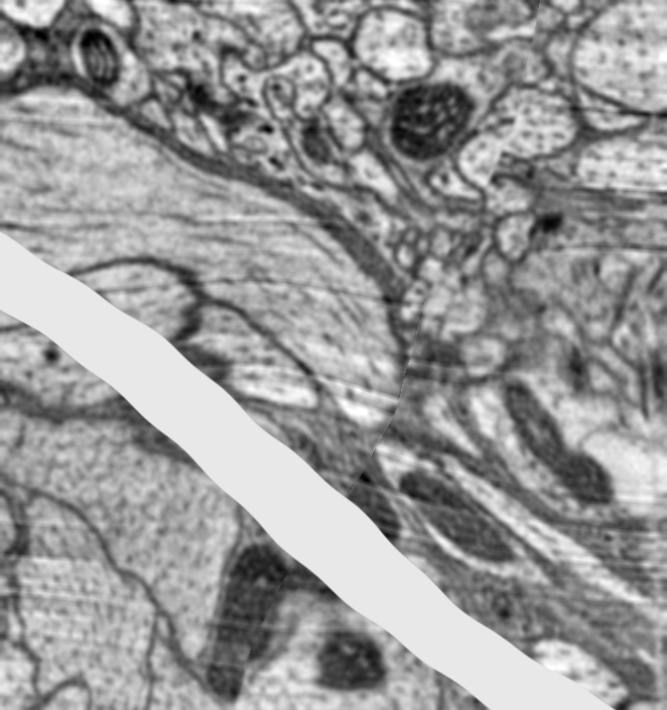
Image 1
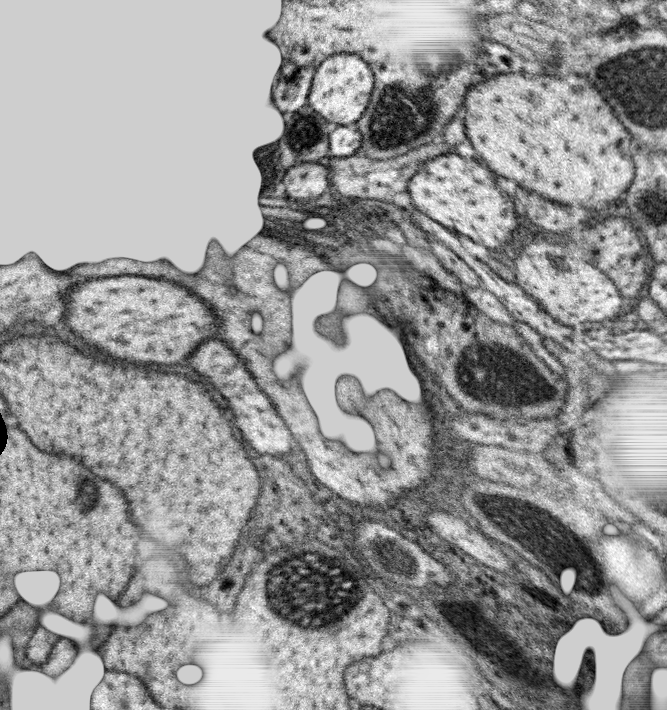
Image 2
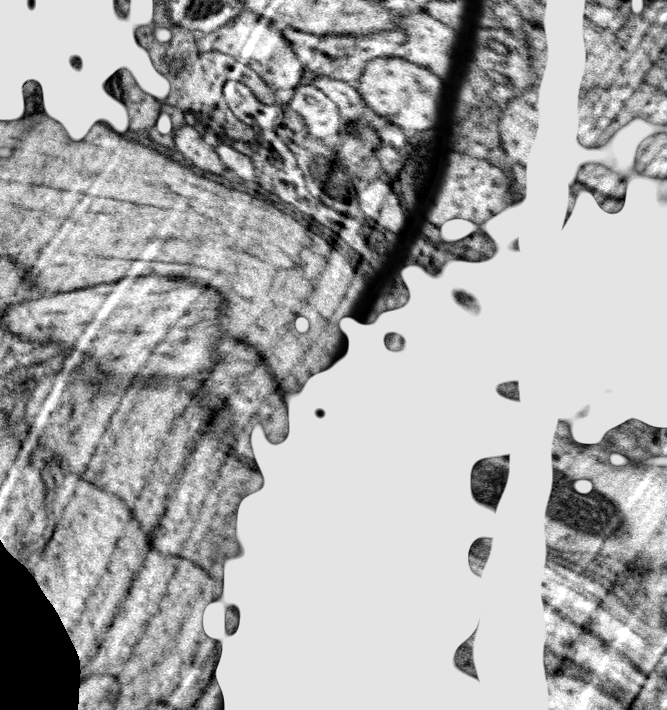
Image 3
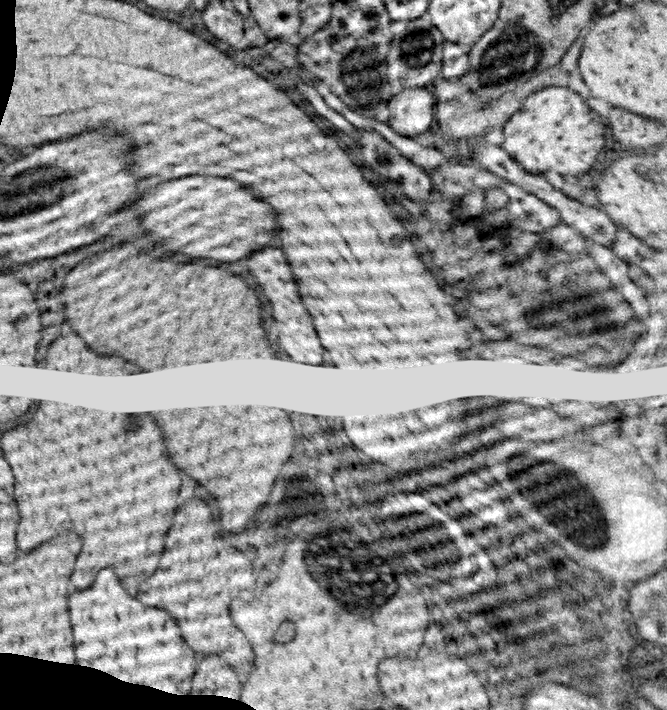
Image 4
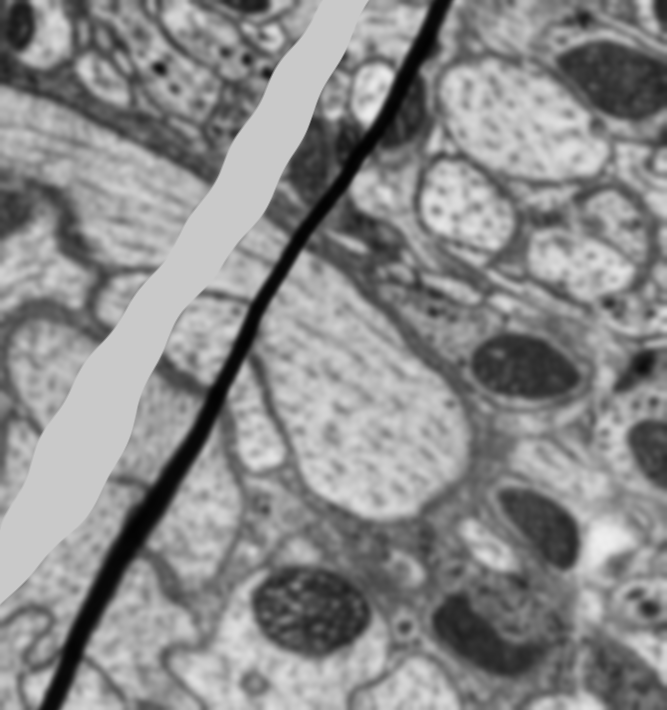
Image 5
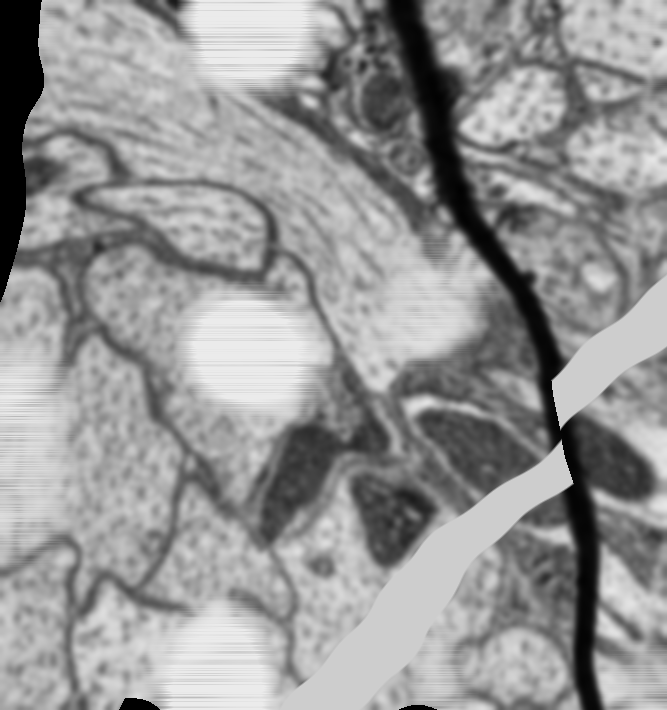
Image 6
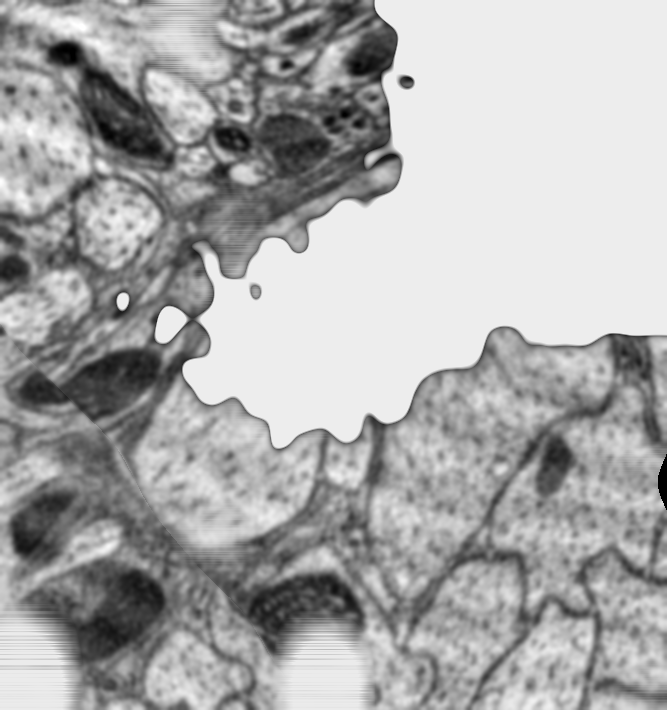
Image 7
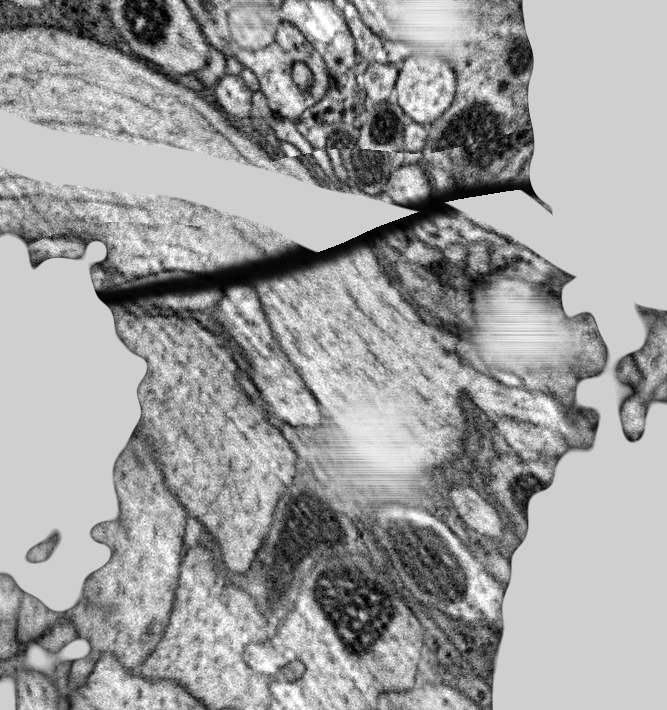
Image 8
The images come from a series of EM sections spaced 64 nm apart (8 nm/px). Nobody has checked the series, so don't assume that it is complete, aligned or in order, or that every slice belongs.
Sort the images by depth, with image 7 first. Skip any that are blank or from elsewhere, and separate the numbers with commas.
7, 5, 2, 4, 8, 6, 3, 1

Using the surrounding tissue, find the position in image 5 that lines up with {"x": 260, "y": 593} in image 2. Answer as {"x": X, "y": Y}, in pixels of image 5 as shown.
{"x": 252, "y": 620}

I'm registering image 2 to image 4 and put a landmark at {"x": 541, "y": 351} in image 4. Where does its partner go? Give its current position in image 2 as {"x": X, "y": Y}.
{"x": 479, "y": 413}

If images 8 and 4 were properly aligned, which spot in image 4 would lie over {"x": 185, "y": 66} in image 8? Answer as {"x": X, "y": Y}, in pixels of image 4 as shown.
{"x": 181, "y": 9}

